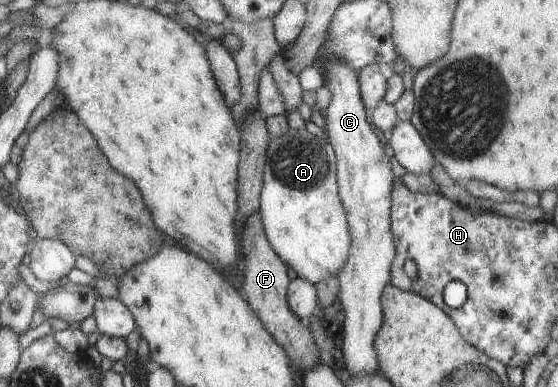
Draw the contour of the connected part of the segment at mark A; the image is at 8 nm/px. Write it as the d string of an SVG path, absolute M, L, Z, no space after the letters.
M289 128L284 137L271 138L271 144L267 148L263 190L259 204L267 238L281 259L298 275L307 278L313 284L327 280L335 274L339 275L349 258L351 234L347 211L340 198L337 166L336 150L325 132L321 136L315 136L306 128L303 130Z

